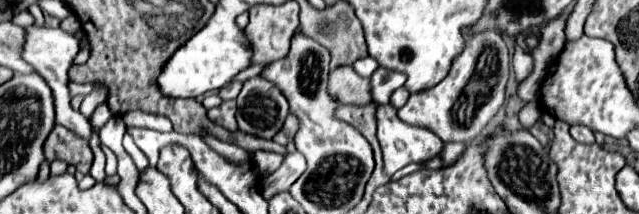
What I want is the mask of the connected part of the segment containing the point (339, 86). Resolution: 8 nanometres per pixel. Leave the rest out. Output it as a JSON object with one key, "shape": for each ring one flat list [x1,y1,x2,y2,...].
{"shape":[[337,66,329,74,329,90,341,100,341,104,367,104,371,102,369,80,353,72,351,66]]}

